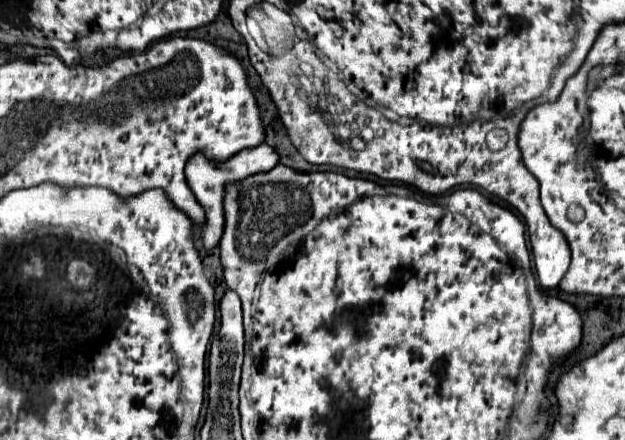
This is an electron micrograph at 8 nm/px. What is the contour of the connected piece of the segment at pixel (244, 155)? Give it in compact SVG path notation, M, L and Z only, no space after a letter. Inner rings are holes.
M261 143L259 147L253 149L245 149L239 155L233 155L231 159L223 161L223 163L213 163L207 161L201 153L193 155L185 167L185 175L187 175L187 183L191 187L191 191L195 193L197 201L203 205L205 213L207 213L207 223L203 227L203 247L207 251L211 251L213 247L219 245L219 239L223 235L223 191L227 187L227 183L239 183L243 179L247 179L249 175L257 175L257 173L267 173L271 171L275 165L279 163L279 153L269 147L267 143Z

